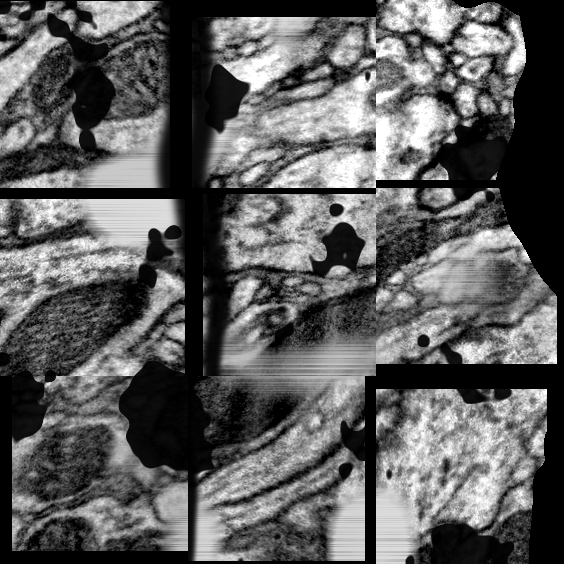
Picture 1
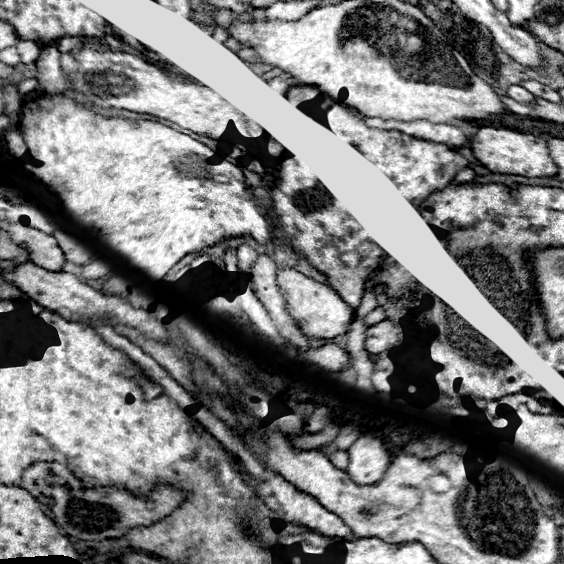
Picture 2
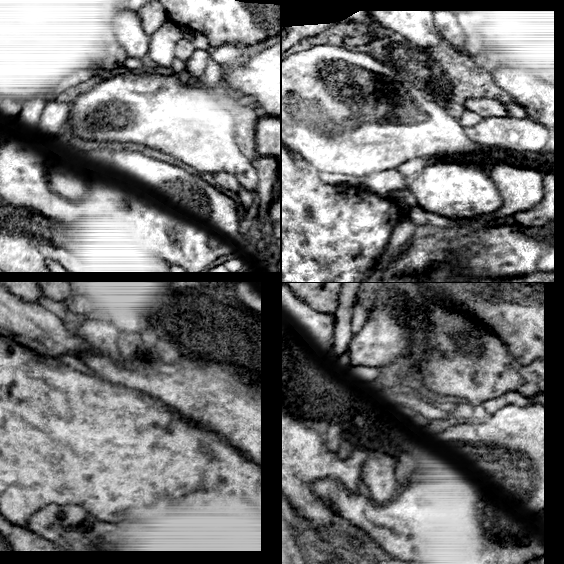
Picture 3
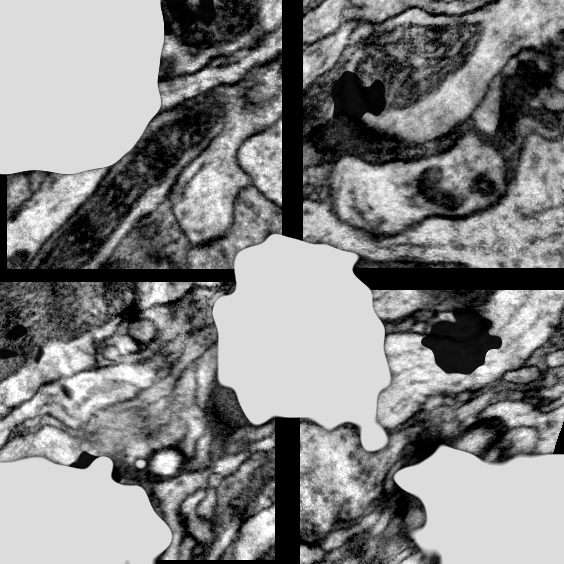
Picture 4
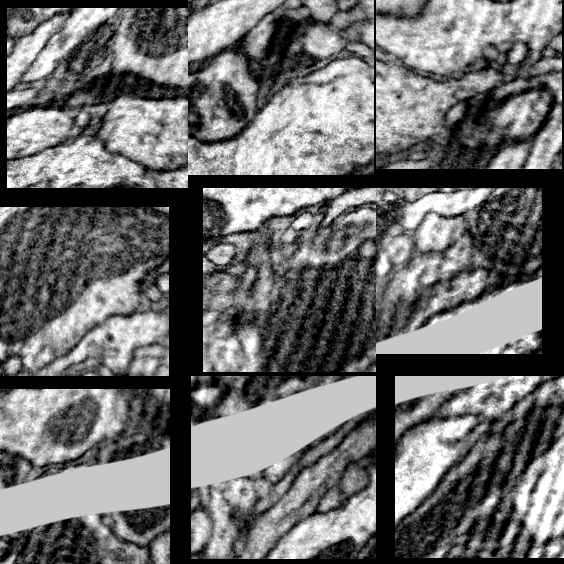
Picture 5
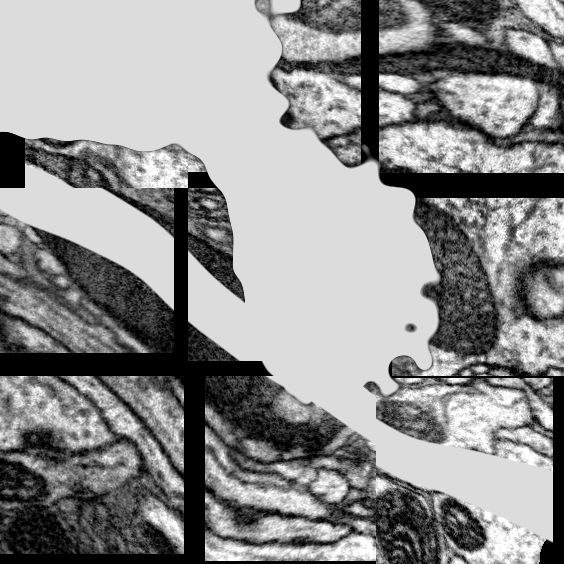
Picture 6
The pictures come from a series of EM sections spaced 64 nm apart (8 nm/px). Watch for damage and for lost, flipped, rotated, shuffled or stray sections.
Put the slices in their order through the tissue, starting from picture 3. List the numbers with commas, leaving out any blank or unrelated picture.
3, 2, 1, 6, 5, 4

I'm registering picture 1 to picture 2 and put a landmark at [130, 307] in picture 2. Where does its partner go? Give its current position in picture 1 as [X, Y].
[380, 338]

